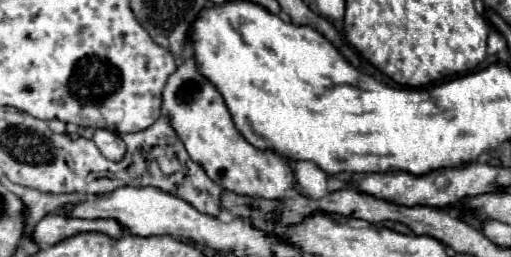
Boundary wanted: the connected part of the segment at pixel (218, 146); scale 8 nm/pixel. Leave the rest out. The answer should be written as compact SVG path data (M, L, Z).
M189 58L175 70L175 74L169 76L163 90L163 112L171 118L171 124L177 136L183 140L189 156L201 164L207 176L225 190L241 196L279 200L285 198L287 190L293 188L295 176L289 164L285 162L283 166L283 158L279 154L251 146L237 132L223 96L207 78L199 74L193 58Z

